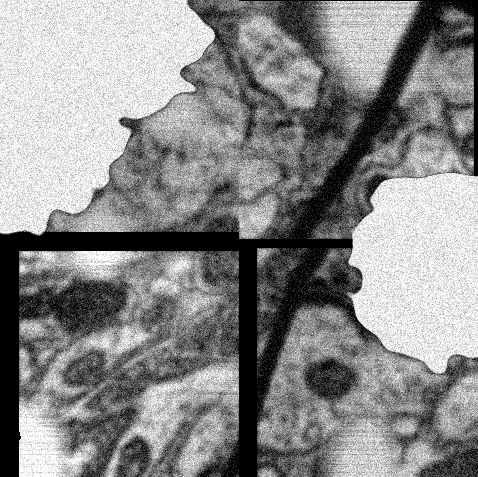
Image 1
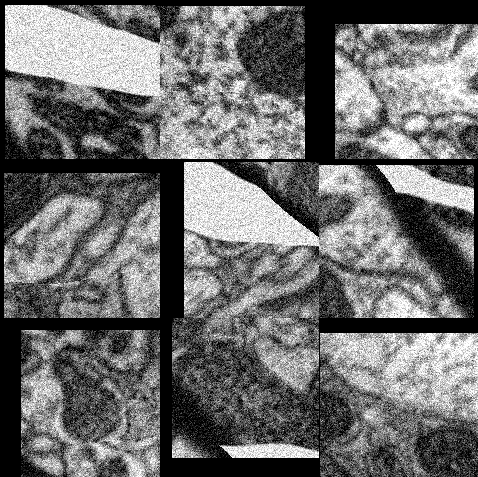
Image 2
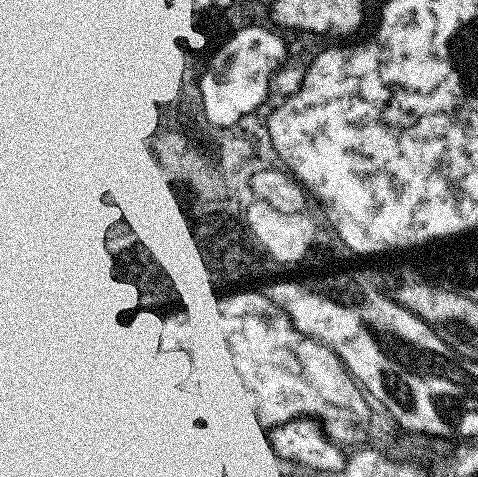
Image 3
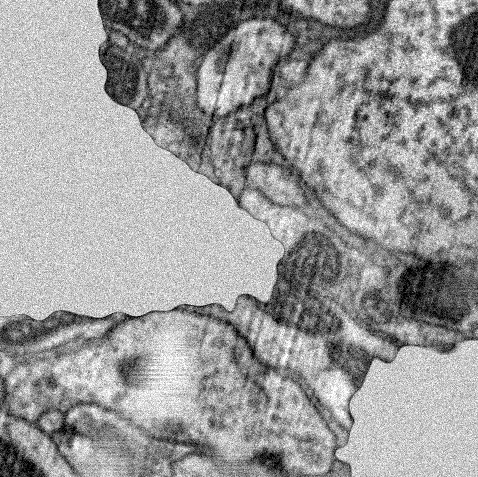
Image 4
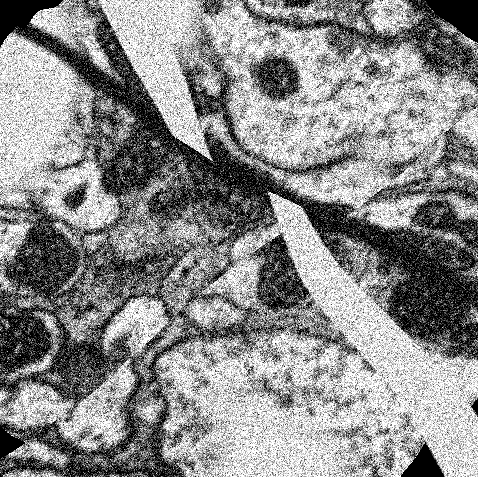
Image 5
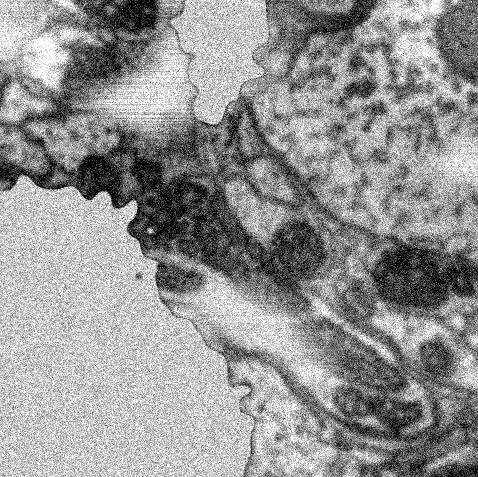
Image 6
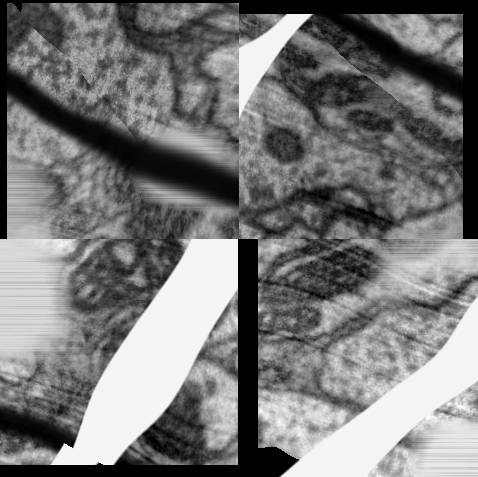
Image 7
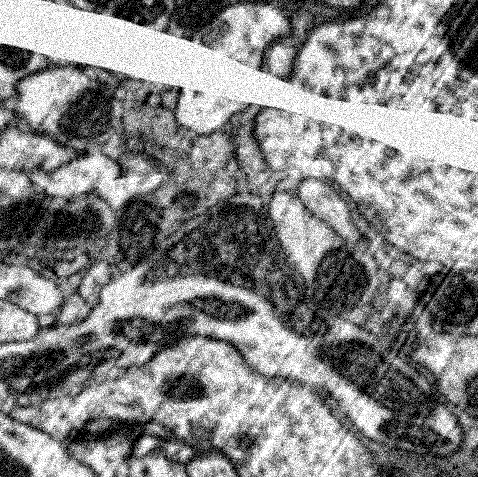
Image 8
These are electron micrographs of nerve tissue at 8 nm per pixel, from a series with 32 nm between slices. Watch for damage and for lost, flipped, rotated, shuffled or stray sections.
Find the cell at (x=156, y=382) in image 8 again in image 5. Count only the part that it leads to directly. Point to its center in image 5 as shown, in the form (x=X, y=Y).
(x=311, y=97)

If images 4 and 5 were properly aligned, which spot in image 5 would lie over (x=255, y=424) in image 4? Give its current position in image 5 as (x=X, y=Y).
(x=400, y=95)

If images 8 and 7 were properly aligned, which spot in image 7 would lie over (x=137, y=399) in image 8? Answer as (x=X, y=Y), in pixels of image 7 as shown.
(x=320, y=165)

